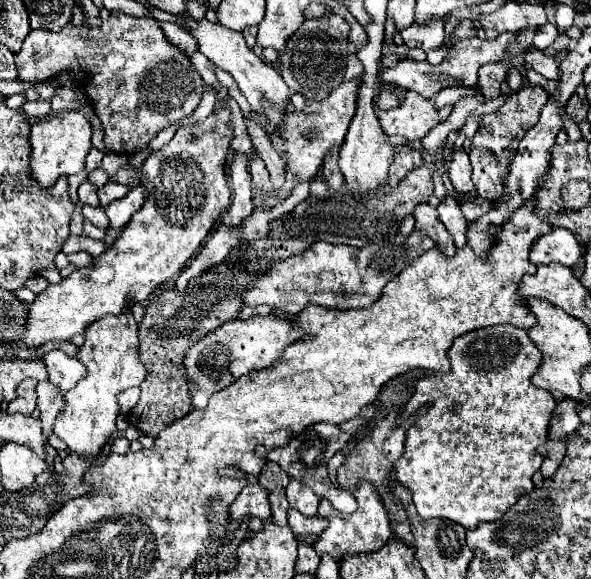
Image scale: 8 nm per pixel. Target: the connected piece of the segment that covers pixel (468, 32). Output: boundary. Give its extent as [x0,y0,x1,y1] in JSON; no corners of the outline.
[453,19,476,39]

